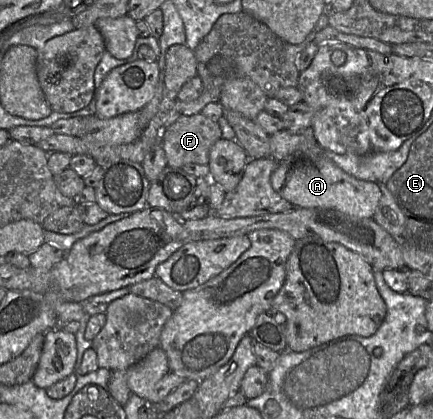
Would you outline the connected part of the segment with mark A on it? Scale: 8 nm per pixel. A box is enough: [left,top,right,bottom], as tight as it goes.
[270,137,380,218]

